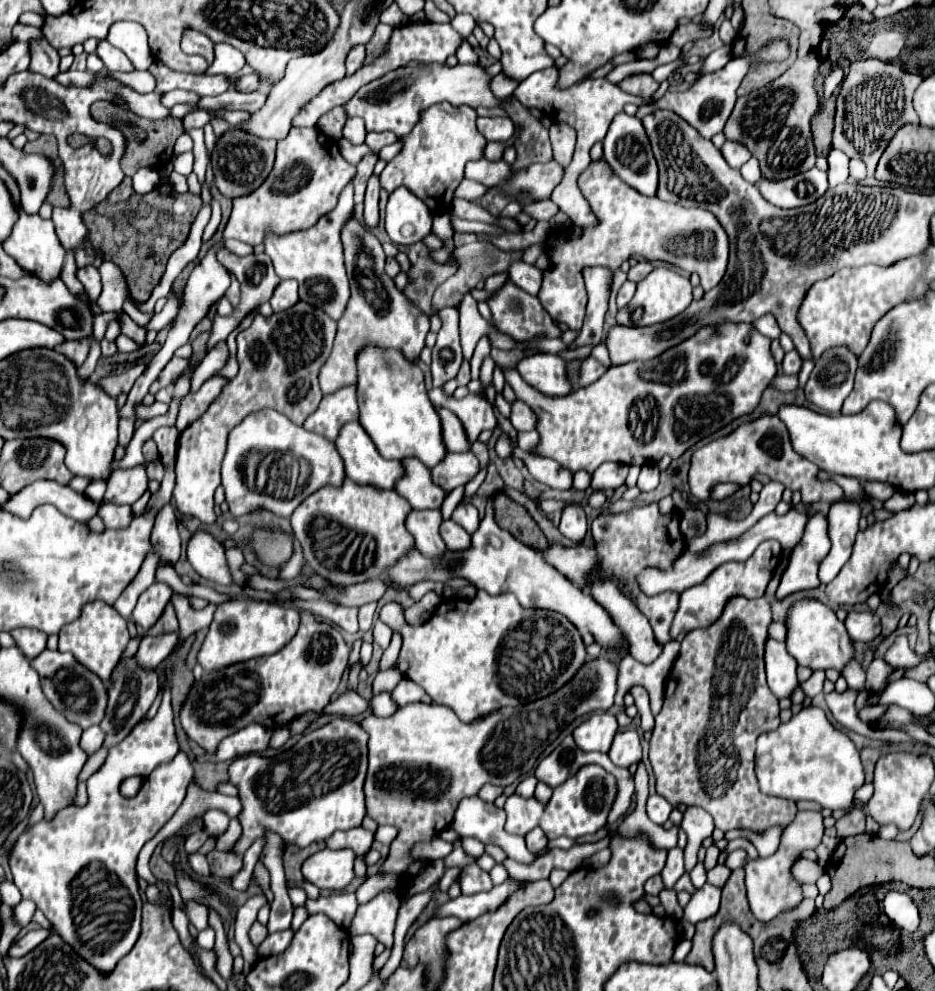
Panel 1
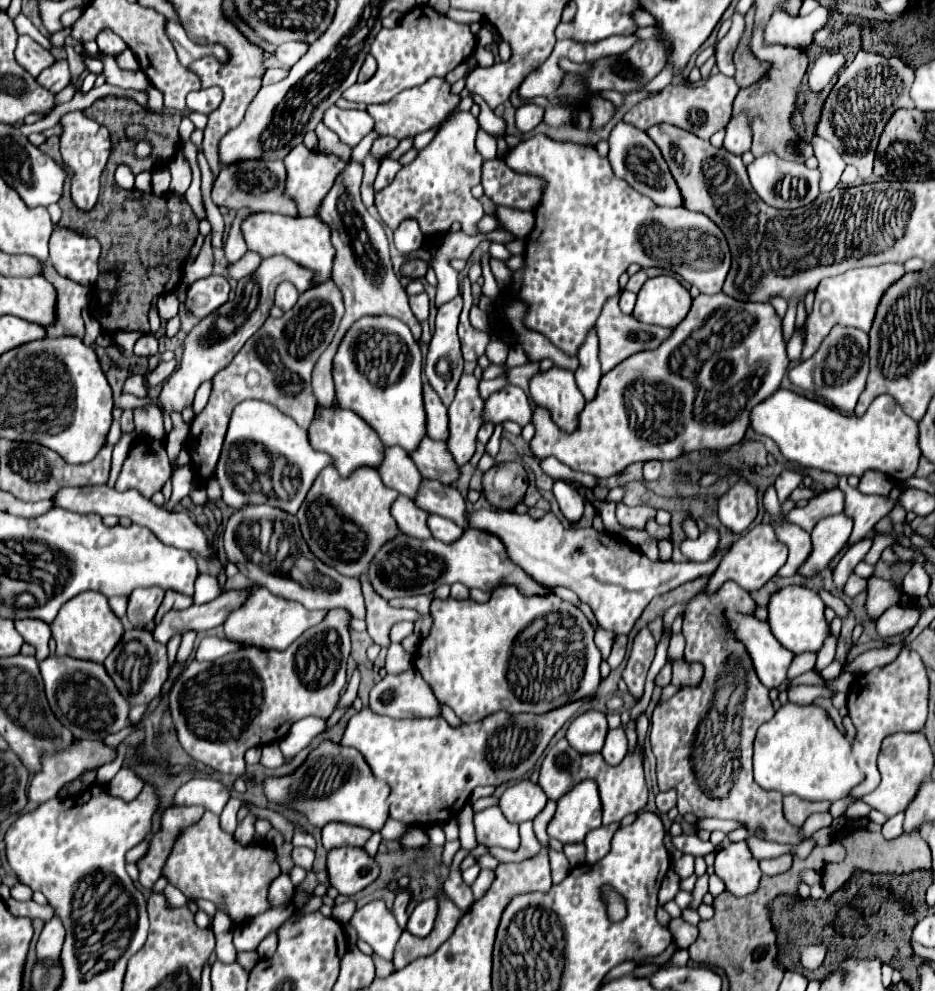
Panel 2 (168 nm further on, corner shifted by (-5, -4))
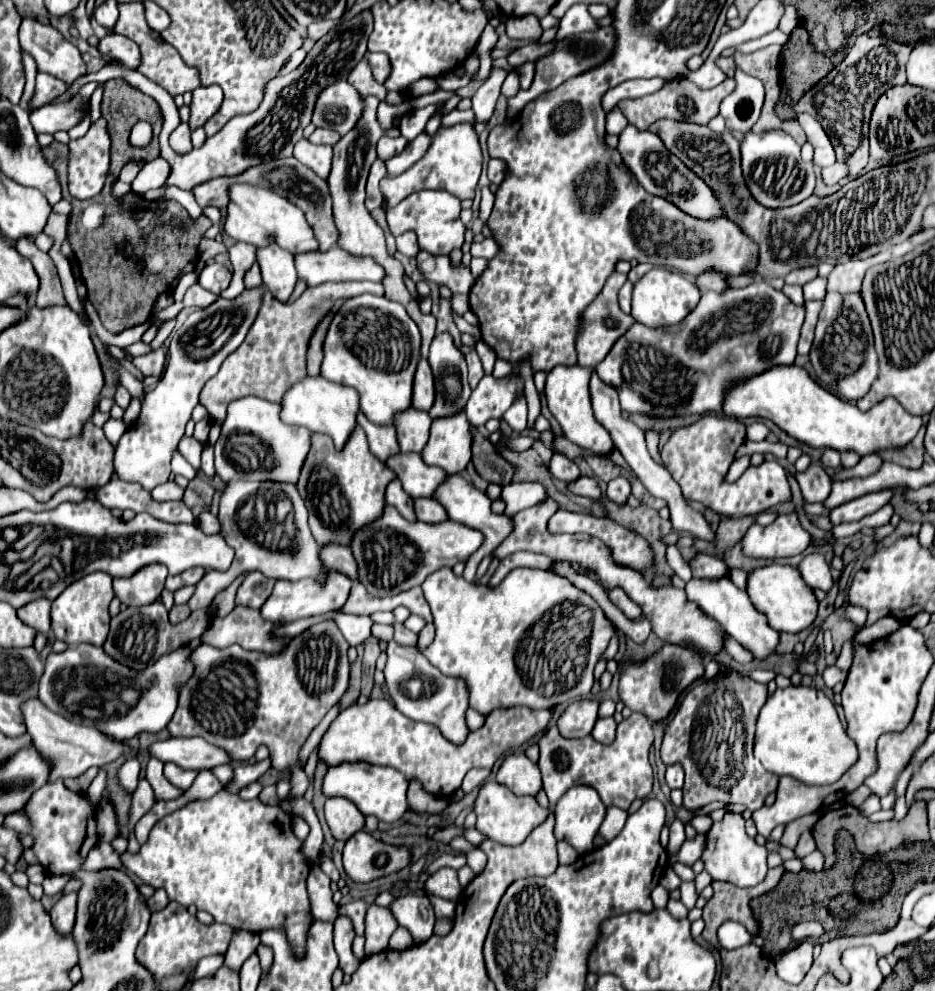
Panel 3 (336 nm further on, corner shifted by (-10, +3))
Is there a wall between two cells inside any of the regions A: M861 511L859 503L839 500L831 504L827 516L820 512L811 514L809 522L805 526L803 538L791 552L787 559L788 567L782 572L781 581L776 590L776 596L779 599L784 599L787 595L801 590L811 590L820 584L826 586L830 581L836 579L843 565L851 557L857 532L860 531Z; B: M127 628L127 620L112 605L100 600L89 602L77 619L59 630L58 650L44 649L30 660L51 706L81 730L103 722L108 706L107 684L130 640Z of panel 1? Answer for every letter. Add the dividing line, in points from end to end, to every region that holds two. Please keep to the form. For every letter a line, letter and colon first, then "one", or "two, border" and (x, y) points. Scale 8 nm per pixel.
A: two, border (826, 516), (829, 525), (830, 547), (818, 566), (817, 575), (820, 583)
B: two, border (57, 650), (69, 652), (78, 662), (96, 674), (106, 685)

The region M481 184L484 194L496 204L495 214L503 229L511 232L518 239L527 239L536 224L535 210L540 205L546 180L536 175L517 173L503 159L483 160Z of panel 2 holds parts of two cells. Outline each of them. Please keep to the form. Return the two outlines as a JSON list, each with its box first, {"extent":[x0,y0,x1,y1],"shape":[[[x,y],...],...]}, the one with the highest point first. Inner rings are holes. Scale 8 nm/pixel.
[{"extent":[481,159,546,212],"shape":[[[503,159],[483,160],[481,184],[496,206],[535,212],[542,201],[546,180],[517,173]]]},{"extent":[495,206,536,239],"shape":[[[497,206],[495,214],[503,229],[518,239],[527,239],[536,224],[536,214],[532,211]]]}]

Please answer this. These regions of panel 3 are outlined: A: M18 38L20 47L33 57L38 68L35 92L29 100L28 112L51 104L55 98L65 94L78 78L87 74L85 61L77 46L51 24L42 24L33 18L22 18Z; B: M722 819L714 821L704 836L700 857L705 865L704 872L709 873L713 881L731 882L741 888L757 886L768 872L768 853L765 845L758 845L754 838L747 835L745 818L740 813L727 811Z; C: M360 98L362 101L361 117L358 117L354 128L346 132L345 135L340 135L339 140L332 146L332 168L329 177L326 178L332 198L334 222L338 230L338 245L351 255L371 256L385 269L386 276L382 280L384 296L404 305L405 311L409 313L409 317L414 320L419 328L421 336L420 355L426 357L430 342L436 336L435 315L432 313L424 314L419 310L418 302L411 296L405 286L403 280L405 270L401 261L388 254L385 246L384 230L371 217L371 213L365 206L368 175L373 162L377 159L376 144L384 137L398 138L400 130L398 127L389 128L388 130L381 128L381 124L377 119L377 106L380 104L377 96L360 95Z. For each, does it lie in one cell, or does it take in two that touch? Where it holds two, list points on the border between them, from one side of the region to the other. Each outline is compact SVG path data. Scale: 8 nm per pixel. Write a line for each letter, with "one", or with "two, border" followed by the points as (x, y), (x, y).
A: two, border (38, 72), (45, 72), (57, 77), (67, 88)
B: one
C: one

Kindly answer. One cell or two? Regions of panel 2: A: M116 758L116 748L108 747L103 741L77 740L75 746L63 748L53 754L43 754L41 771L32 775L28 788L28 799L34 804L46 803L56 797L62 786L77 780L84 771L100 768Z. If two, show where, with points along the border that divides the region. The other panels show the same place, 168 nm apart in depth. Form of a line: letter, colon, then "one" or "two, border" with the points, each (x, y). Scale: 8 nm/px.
A: one

